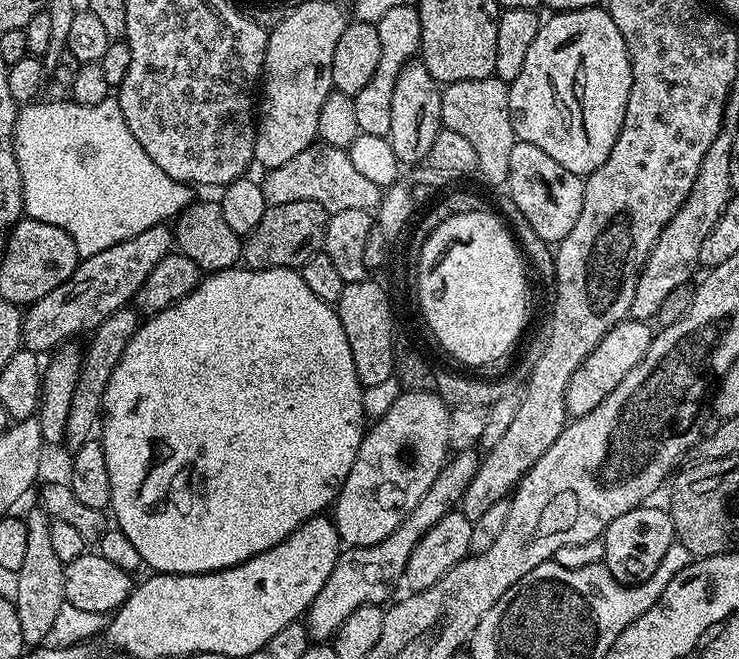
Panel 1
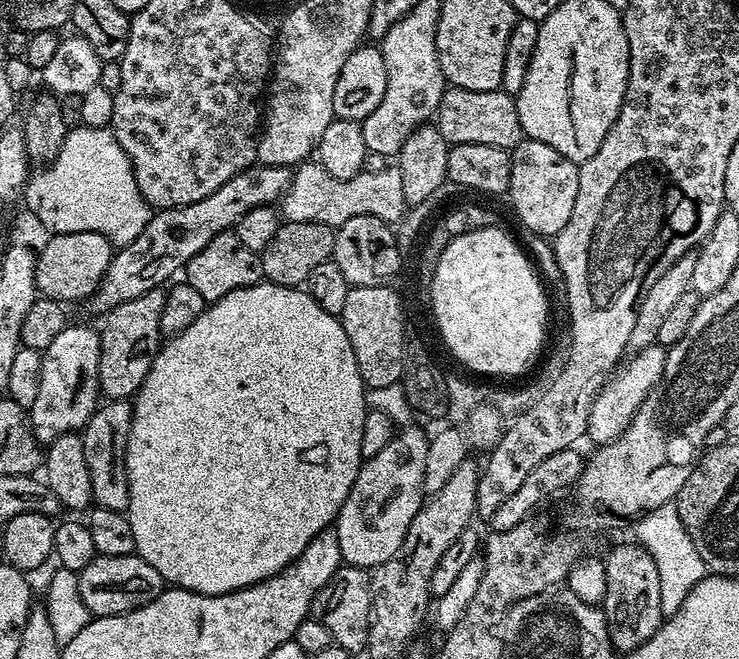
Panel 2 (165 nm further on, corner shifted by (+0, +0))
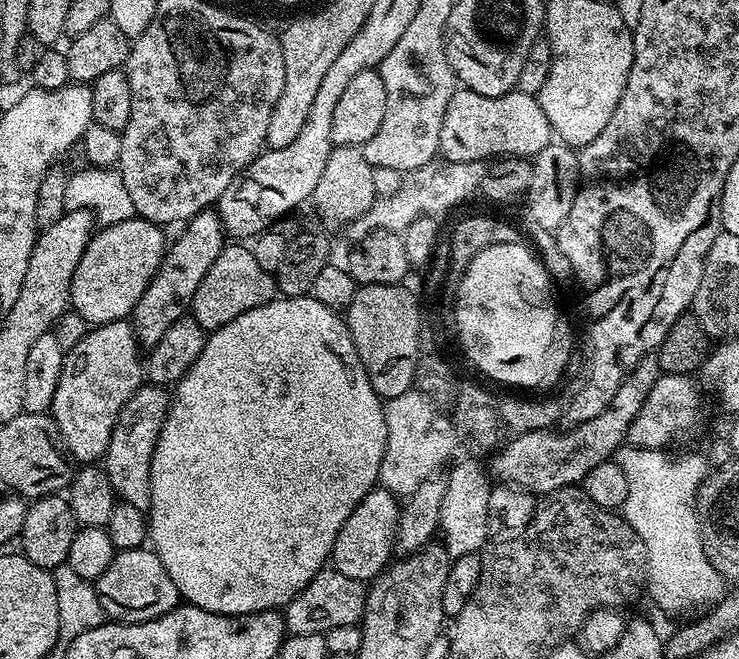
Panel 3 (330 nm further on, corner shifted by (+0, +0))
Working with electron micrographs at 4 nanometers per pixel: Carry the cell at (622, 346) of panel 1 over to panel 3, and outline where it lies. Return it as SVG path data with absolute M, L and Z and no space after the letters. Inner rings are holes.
M661 374L654 382L650 394L646 394L646 400L642 402L642 408L630 422L627 443L634 448L659 448L667 449L667 444L688 436L700 428L704 420L704 408L700 405L702 392L695 383L692 384L687 375L665 375Z

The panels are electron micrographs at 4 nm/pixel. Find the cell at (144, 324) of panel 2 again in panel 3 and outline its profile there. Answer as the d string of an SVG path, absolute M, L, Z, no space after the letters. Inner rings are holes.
M215 210L198 213L180 230L176 244L167 245L150 286L146 286L142 298L138 298L130 317L137 340L148 350L155 346L158 338L162 338L162 334L166 334L166 330L170 330L170 326L174 326L174 322L178 322L178 318L189 315L194 290L198 290L202 278L206 278L210 266L214 266L214 258L218 258L226 243L226 233L220 221L220 213Z

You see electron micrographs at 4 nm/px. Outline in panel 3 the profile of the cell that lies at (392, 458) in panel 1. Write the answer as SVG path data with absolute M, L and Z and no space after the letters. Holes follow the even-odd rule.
M377 486L368 492L366 498L354 506L354 514L346 518L342 530L338 530L338 538L334 538L332 547L330 567L338 570L338 574L346 574L346 578L361 582L375 580L393 559L401 507L401 501L382 487Z

